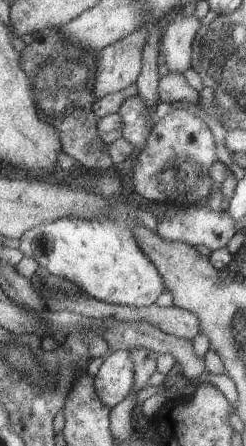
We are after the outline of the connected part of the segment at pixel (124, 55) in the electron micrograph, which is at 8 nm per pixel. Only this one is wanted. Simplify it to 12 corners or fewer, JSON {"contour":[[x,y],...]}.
{"contour":[[147,32],[99,52],[98,100],[140,79]]}

